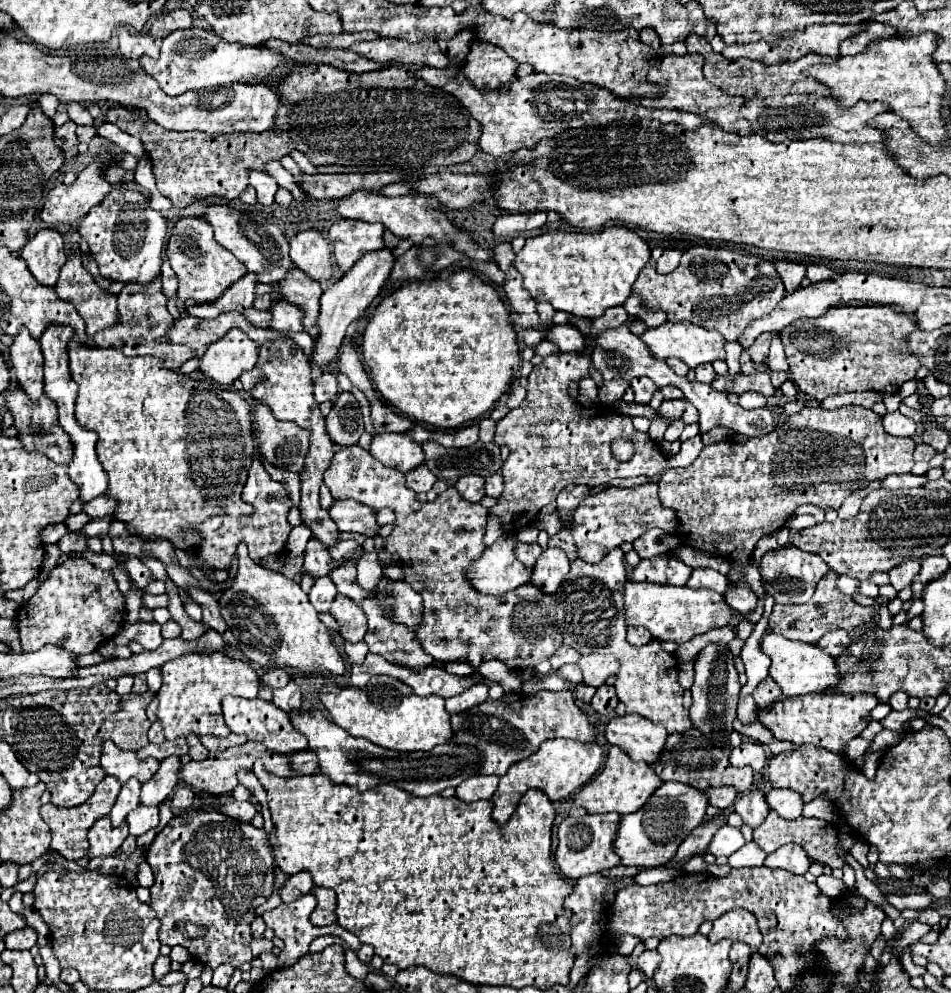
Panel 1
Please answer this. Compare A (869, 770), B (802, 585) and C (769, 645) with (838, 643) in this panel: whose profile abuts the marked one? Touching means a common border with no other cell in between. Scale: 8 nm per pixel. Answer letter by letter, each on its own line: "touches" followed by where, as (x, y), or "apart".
A: apart
B: apart
C: touches (826, 651)

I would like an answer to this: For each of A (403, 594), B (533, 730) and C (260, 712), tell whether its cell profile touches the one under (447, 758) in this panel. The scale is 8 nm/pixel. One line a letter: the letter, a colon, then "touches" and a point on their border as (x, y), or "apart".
A: apart
B: touches (477, 749)
C: touches (299, 732)

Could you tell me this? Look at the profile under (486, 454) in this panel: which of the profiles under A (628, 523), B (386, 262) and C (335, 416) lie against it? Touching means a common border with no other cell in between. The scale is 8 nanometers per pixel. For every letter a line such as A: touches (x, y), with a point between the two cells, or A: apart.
A: apart
B: apart
C: apart

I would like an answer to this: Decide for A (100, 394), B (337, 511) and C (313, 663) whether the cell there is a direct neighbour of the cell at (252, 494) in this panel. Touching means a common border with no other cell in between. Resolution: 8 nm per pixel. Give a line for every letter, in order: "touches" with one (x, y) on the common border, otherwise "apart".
A: touches (229, 514)
B: apart
C: touches (248, 551)

